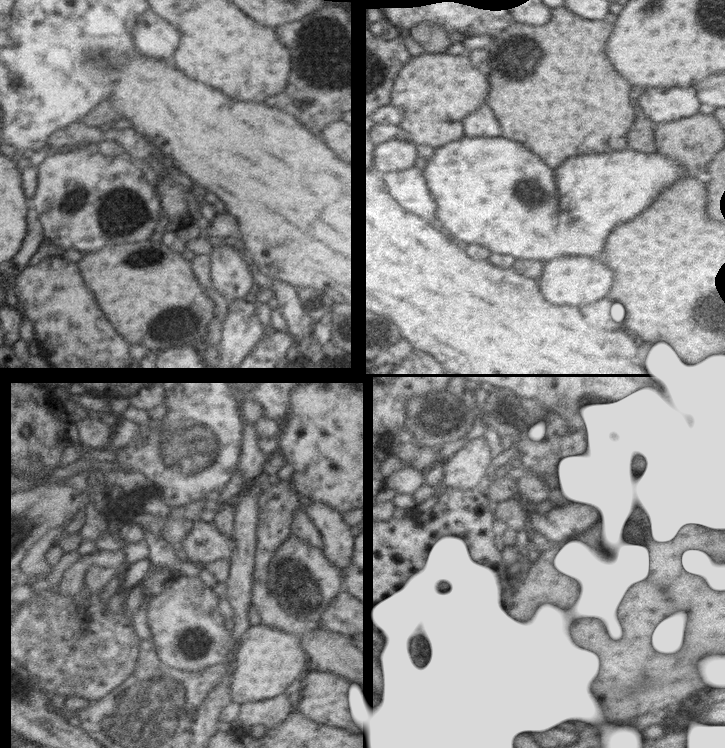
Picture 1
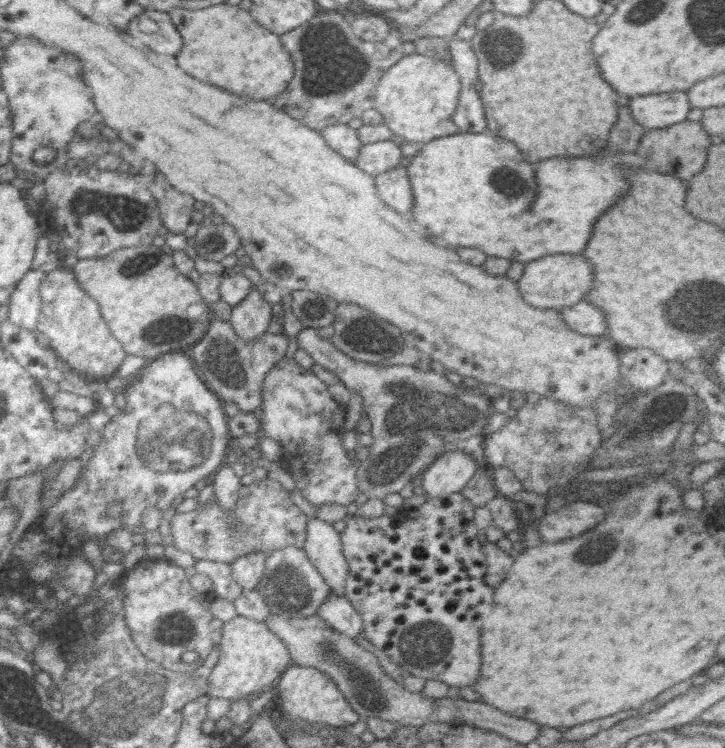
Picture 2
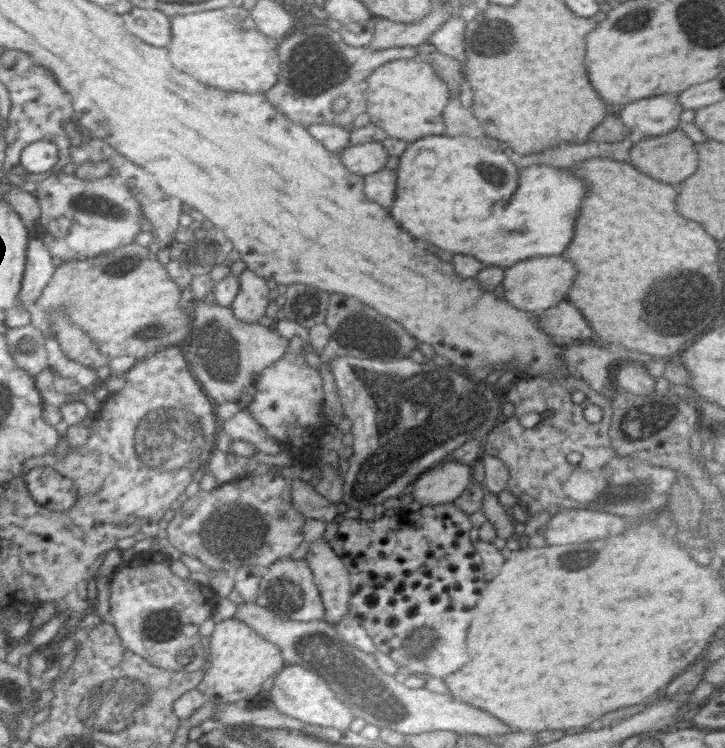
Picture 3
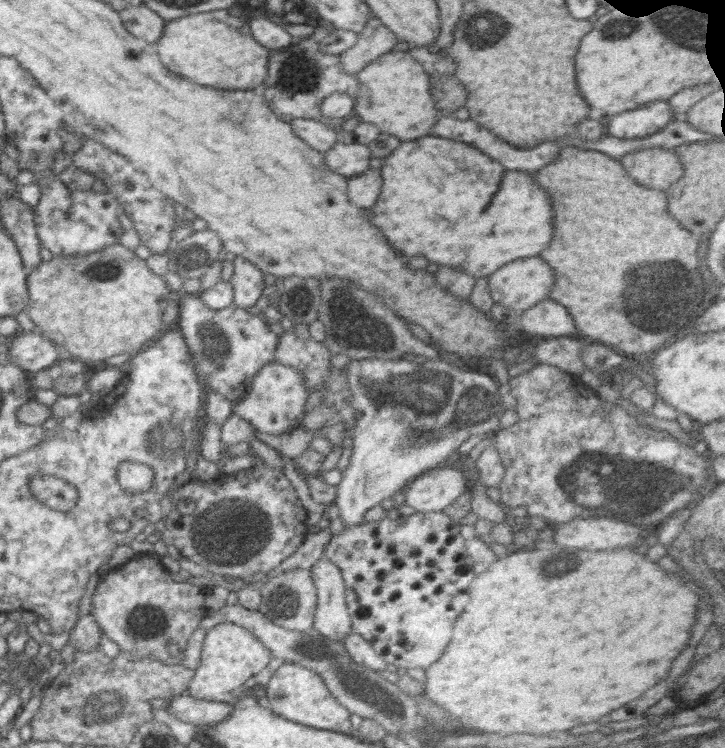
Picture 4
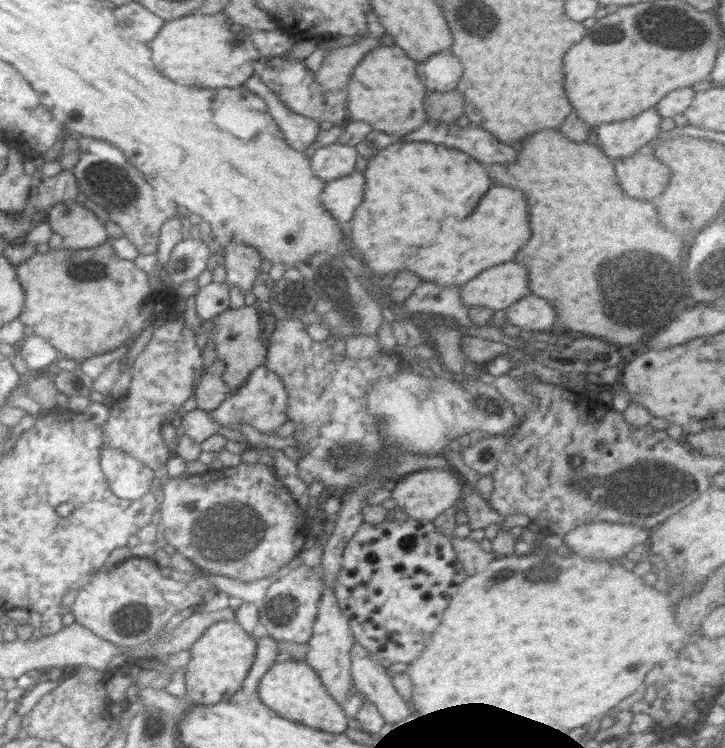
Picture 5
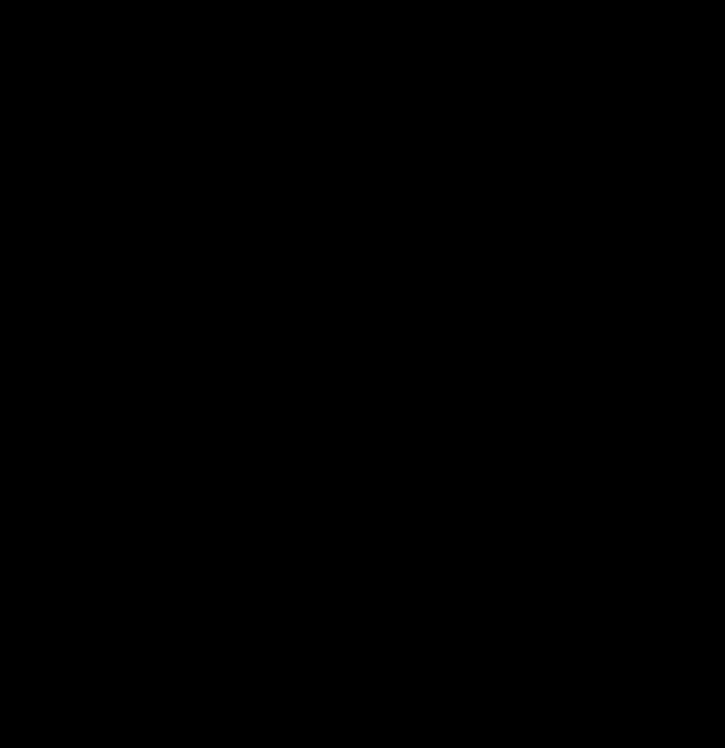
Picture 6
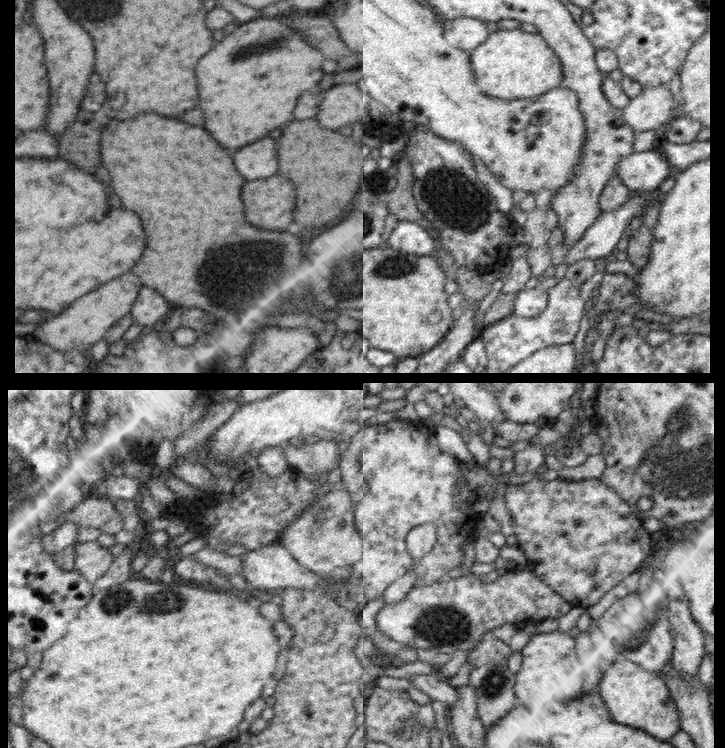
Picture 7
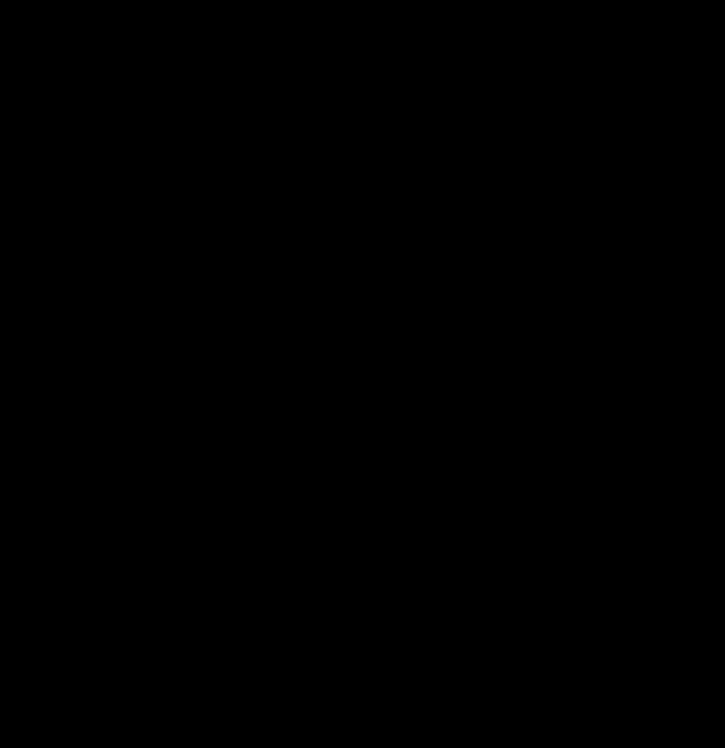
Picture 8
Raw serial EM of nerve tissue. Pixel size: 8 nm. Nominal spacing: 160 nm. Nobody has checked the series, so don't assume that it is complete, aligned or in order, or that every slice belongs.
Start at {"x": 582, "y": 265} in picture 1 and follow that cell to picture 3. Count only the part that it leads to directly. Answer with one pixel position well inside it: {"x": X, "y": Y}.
{"x": 534, "y": 285}

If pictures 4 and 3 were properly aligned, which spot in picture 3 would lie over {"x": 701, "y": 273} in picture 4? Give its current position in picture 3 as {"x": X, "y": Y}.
{"x": 701, "y": 273}

